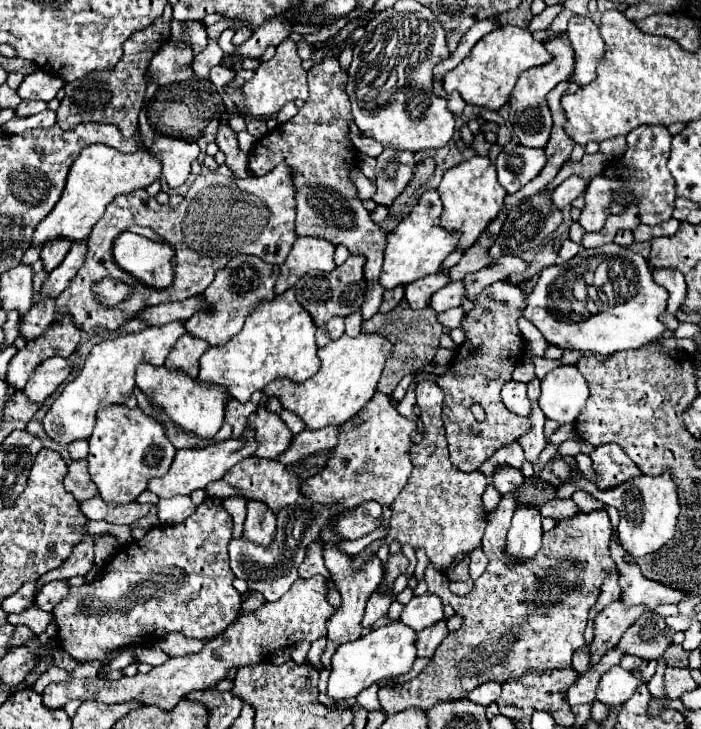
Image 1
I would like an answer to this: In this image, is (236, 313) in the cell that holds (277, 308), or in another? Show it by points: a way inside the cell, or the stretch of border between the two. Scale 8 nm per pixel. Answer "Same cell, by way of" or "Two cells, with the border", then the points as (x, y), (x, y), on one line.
Two cells, with the border (209, 346), (223, 345), (225, 342), (228, 342), (233, 336), (240, 333), (246, 317), (254, 309), (257, 309), (260, 303), (272, 301), (277, 296)

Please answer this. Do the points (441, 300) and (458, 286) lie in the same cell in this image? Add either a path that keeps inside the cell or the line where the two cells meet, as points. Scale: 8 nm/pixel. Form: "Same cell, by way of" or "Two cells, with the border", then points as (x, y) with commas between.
Same cell, by way of (451, 291)

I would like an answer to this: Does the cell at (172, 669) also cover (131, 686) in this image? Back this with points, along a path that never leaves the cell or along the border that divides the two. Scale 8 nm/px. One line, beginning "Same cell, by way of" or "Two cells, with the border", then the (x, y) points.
Same cell, by way of (151, 682)

